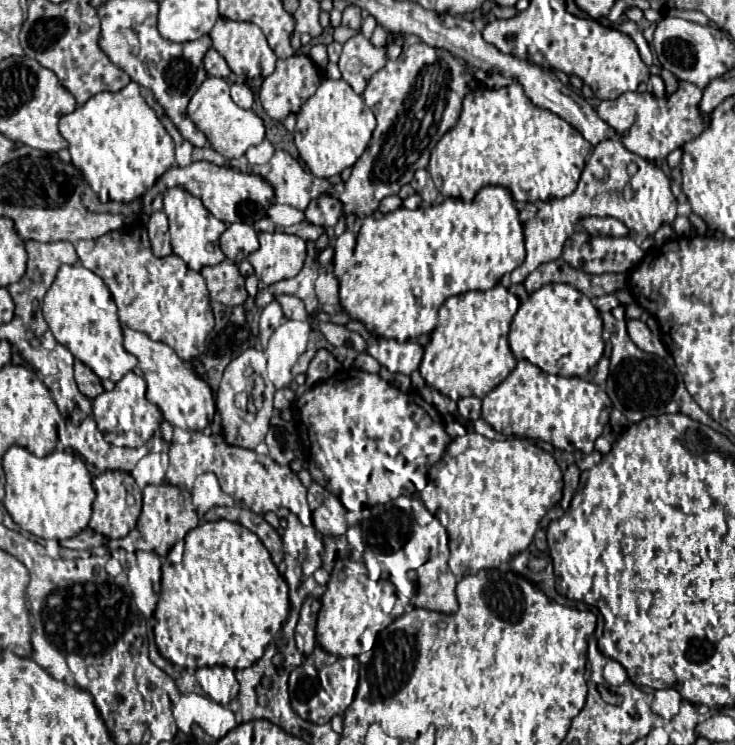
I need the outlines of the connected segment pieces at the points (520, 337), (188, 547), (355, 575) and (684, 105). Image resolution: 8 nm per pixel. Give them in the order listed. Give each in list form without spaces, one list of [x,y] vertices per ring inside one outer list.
[[[566,284],[542,286],[520,304],[510,326],[510,348],[516,360],[528,360],[556,376],[586,376],[604,352],[602,318],[590,298]]]
[[[204,522],[190,530],[168,553],[162,564],[162,590],[154,612],[154,636],[160,654],[172,664],[196,670],[198,666],[248,668],[262,658],[268,642],[288,616],[288,584],[278,574],[260,538],[238,522]]]
[[[354,560],[336,562],[328,588],[320,600],[322,608],[318,612],[316,642],[334,656],[358,656],[370,650],[370,642],[374,642],[372,636],[402,615],[408,605],[398,598],[396,588],[390,581],[371,580],[366,576],[364,562]]]
[[[678,80],[676,92],[672,96],[662,96],[654,98],[648,92],[626,92],[618,96],[616,100],[606,100],[602,102],[596,112],[598,116],[608,122],[610,128],[616,130],[620,142],[634,154],[638,154],[644,160],[650,162],[660,162],[666,160],[666,156],[682,148],[690,138],[696,138],[702,134],[706,128],[706,122],[710,122],[710,114],[704,114],[700,110],[700,100],[702,100],[702,88]]]

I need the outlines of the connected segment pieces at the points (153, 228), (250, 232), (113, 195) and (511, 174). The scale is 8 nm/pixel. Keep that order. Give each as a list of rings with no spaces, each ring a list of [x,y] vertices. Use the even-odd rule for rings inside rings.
[[[162,210],[154,212],[150,216],[146,228],[148,228],[148,236],[150,236],[150,242],[152,242],[154,254],[156,256],[168,256],[172,252],[172,248],[170,248],[170,232],[168,232],[166,214]]]
[[[230,224],[220,236],[220,246],[226,258],[238,264],[248,258],[254,250],[258,250],[258,234],[250,224]]]
[[[136,82],[118,92],[94,94],[74,112],[62,114],[58,128],[68,142],[72,164],[82,172],[100,202],[132,202],[144,196],[156,178],[174,164],[174,140],[146,104]]]
[[[512,82],[510,86],[504,86],[504,88],[498,88],[498,90],[492,90],[492,88],[486,88],[486,86],[478,86],[478,88],[470,90],[470,92],[466,94],[466,98],[464,98],[464,106],[462,106],[462,114],[460,114],[458,124],[456,124],[450,132],[446,132],[446,134],[442,136],[442,140],[436,144],[431,152],[428,166],[418,170],[426,170],[426,172],[430,174],[430,178],[432,178],[432,182],[434,182],[434,188],[438,190],[438,195],[441,194],[444,198],[460,198],[460,200],[464,200],[464,202],[470,202],[470,200],[476,196],[476,192],[478,192],[480,188],[484,188],[484,186],[502,186],[502,188],[510,190],[510,194],[512,194],[512,198],[514,198],[516,202],[530,202],[530,204],[534,204],[534,202],[538,202],[538,200],[564,198],[564,196],[572,194],[572,192],[576,190],[576,186],[578,186],[578,178],[580,178],[580,174],[582,174],[582,168],[584,168],[584,162],[586,162],[586,156],[590,154],[590,150],[592,150],[592,144],[590,144],[574,126],[570,126],[566,120],[562,120],[560,116],[552,114],[550,110],[542,110],[542,108],[534,106],[534,104],[530,102],[530,98],[524,94],[522,86],[520,86],[518,82]]]

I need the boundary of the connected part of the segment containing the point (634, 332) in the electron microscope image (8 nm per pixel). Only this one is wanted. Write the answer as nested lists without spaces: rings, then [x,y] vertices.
[[[626,320],[628,324],[628,334],[632,338],[632,342],[640,348],[646,350],[648,354],[656,354],[656,356],[666,356],[666,348],[662,346],[662,342],[650,332],[650,328],[642,322],[642,320]]]

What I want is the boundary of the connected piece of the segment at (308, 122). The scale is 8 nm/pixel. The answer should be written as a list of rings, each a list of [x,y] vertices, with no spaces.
[[[324,78],[298,114],[294,142],[310,172],[318,178],[330,178],[340,174],[344,168],[354,166],[372,138],[374,126],[374,114],[364,106],[362,98],[354,94],[348,82]]]

